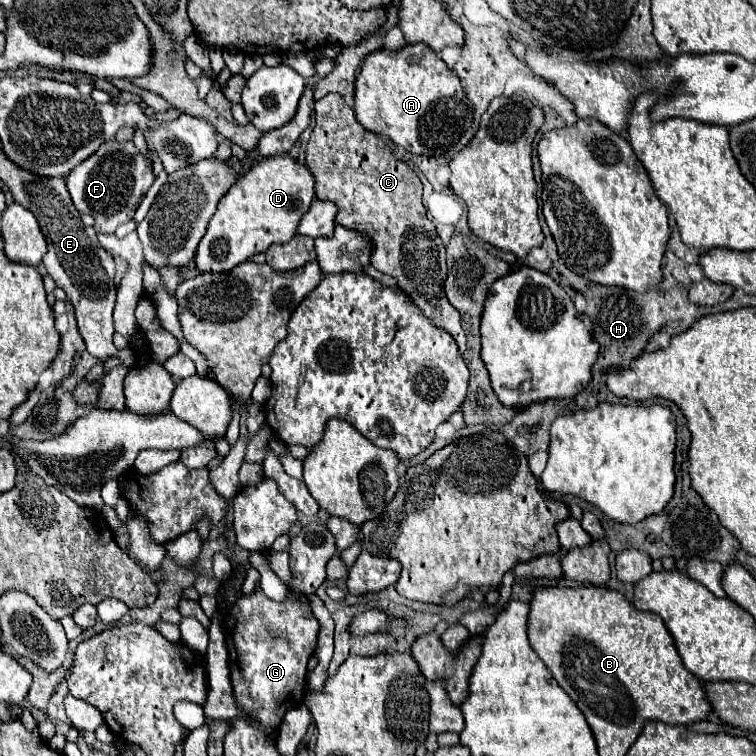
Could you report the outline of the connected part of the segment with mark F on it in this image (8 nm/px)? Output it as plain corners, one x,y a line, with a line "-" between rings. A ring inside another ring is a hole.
110,140
110,142
104,142
80,166
76,166
72,174
68,174
66,186
74,206
80,212
90,214
94,218
96,230
102,234
114,234
114,230
120,224
130,222
134,218
138,204
146,196
154,180
156,180
156,174
152,170
152,164
134,146
132,140
126,140
126,142

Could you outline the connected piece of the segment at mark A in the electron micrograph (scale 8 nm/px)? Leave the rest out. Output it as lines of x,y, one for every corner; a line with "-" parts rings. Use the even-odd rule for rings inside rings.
410,44
400,50
374,50
362,64
356,78
354,112
366,130
388,136
412,154
440,156
472,124
470,110
462,106
464,88
460,78
426,44

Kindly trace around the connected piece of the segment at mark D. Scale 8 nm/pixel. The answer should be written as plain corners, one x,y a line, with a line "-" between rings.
286,154
262,158
260,162
256,162
256,166
252,164
250,170
244,172
244,176
240,176
236,180
236,186
232,186
232,190
228,190
228,194
218,202
216,214
210,218
208,230
196,250
196,258
194,258
196,268
200,272
208,272
208,274
230,272
238,264
250,260
254,254
262,254
272,244
290,242
290,238
296,234
296,228
298,228
302,216
308,212
312,200
314,200
314,178
306,170
306,166
298,164
296,160
292,160

